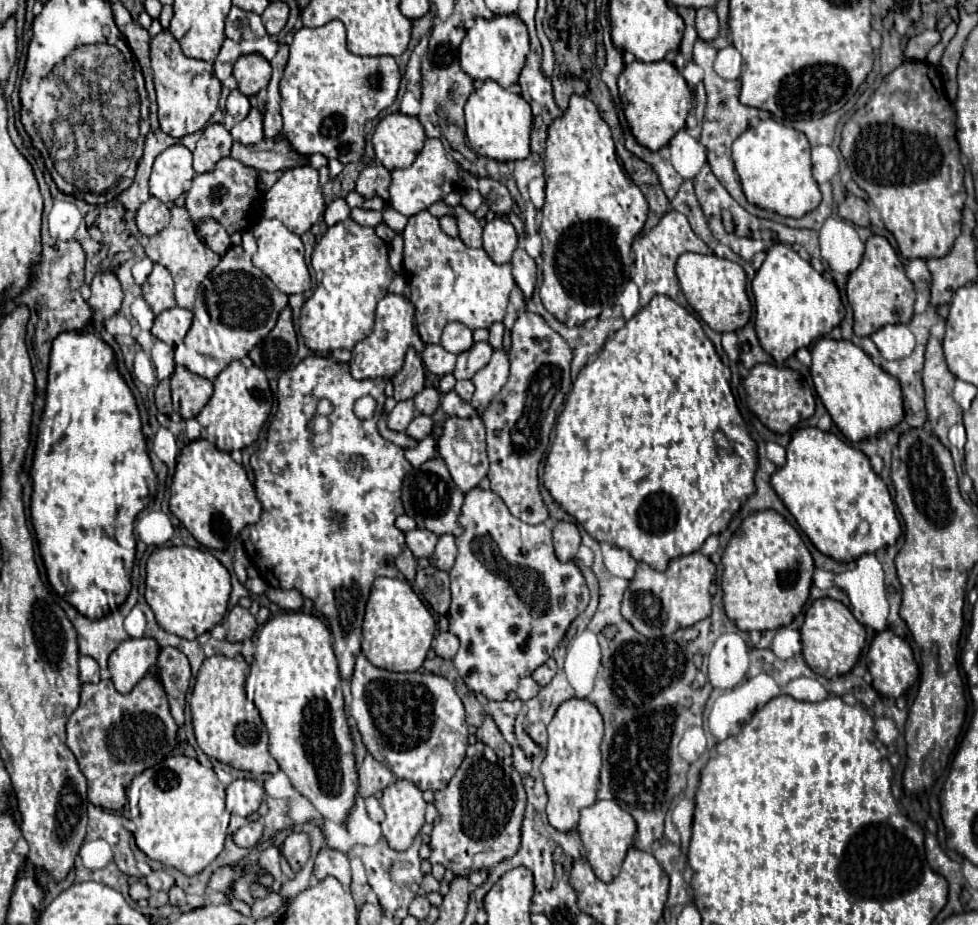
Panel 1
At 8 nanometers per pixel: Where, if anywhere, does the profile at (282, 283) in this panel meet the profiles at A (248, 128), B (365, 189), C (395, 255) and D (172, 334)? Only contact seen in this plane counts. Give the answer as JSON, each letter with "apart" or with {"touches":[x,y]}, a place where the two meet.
{"A":"apart","B":"apart","C":"apart","D":"apart"}

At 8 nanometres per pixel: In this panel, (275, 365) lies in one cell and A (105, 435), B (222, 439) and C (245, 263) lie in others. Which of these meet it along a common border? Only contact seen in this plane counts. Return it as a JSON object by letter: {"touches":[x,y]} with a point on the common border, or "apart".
{"A":"apart","B":{"touches":[255,363]},"C":{"touches":[268,332]}}

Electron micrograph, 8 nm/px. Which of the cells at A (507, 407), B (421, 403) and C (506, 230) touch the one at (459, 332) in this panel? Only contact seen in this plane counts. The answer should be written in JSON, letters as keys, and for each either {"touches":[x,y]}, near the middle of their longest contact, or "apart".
{"A":"apart","B":"apart","C":"apart"}

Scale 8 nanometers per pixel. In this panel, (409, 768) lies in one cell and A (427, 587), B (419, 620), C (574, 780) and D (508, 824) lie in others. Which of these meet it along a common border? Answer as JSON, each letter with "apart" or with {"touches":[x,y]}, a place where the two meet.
{"A":"apart","B":{"touches":[386,669]},"C":"apart","D":{"touches":[456,770]}}

